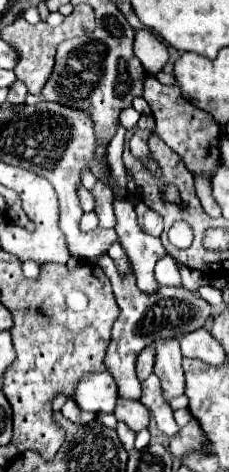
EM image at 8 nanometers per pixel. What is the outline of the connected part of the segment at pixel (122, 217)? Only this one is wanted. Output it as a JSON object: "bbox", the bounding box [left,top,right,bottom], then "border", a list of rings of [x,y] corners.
{"bbox":[113,197,167,295],"border":[[[127,197],[114,199],[113,209],[116,217],[115,231],[119,235],[119,243],[125,249],[129,263],[135,271],[137,287],[143,293],[153,295],[159,289],[159,283],[155,281],[153,269],[155,269],[155,263],[167,255],[167,251],[161,245],[161,239],[139,231],[133,201],[129,201]]]}

